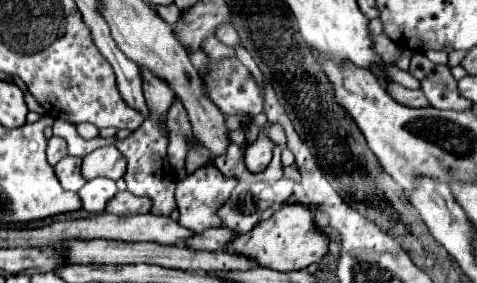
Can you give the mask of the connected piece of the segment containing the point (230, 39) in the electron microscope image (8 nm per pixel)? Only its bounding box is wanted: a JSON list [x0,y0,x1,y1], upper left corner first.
[217,25,241,47]

